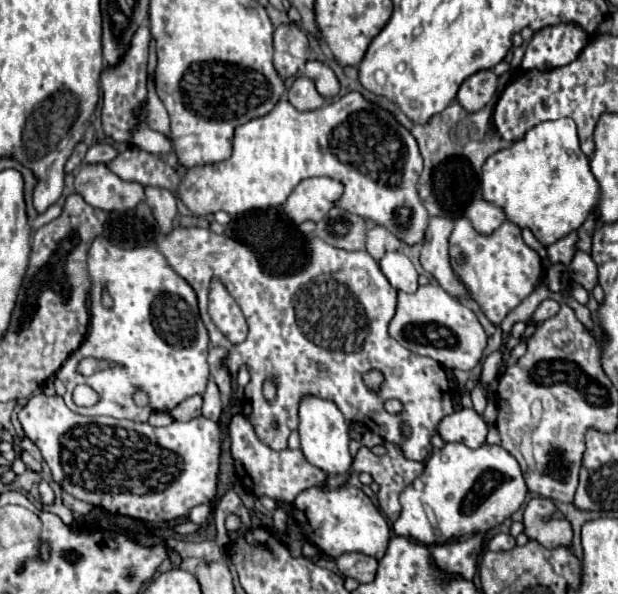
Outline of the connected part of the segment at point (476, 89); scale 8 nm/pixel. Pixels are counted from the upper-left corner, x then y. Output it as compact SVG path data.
M493 69L479 71L479 73L471 75L467 81L463 81L463 85L457 93L457 101L467 111L479 111L481 107L485 107L491 101L497 87L499 87L499 75L495 75Z

